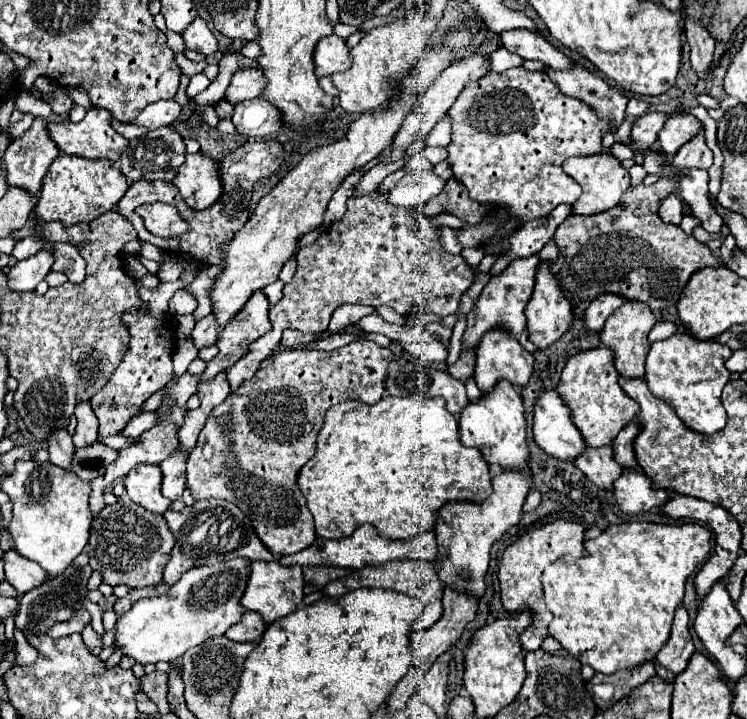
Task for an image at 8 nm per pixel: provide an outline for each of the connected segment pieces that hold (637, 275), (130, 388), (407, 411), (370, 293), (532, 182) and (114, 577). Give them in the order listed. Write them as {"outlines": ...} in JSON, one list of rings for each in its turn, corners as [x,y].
{"outlines":[[[[703,130],[693,142],[681,146],[669,162],[673,162],[675,170],[671,178],[659,178],[653,186],[631,186],[613,210],[593,216],[573,214],[557,228],[553,240],[561,254],[567,256],[557,278],[569,300],[591,302],[605,292],[613,292],[623,294],[627,300],[645,302],[653,312],[673,310],[681,290],[695,270],[721,264],[705,244],[685,234],[679,226],[665,224],[658,212],[660,201],[678,191],[680,176],[685,170],[707,170],[713,164],[713,152],[705,144]]],[[[127,310],[123,314],[123,322],[129,328],[129,350],[117,370],[113,372],[113,378],[103,386],[101,392],[97,392],[91,398],[91,406],[95,416],[99,418],[99,436],[113,436],[119,434],[127,422],[139,414],[143,402],[157,390],[161,390],[171,374],[173,374],[173,350],[175,350],[175,324],[171,318],[157,320],[147,310]]],[[[387,396],[387,398],[381,398],[375,406],[369,406],[369,404],[363,404],[363,402],[353,402],[353,400],[347,400],[347,402],[341,402],[341,404],[335,404],[333,408],[327,410],[325,414],[325,424],[319,432],[319,438],[317,438],[317,452],[315,456],[301,468],[299,472],[299,480],[297,480],[305,500],[307,500],[307,508],[309,512],[313,514],[313,520],[315,520],[315,530],[317,530],[317,536],[321,538],[327,538],[327,540],[339,540],[339,538],[345,538],[345,536],[351,536],[351,532],[361,526],[361,524],[371,524],[375,526],[375,530],[379,532],[379,536],[383,538],[399,538],[399,540],[405,540],[405,538],[413,538],[415,534],[423,532],[423,530],[429,530],[435,526],[435,518],[437,518],[437,512],[439,508],[445,504],[445,502],[451,502],[451,500],[473,500],[473,502],[483,502],[491,490],[491,476],[489,476],[489,464],[485,462],[483,454],[477,450],[477,448],[467,448],[459,442],[459,428],[457,428],[457,420],[453,414],[449,414],[445,410],[445,400],[443,398],[425,398],[425,396]]],[[[371,192],[365,196],[351,196],[347,200],[347,212],[333,222],[325,234],[319,236],[317,242],[303,246],[295,260],[297,260],[297,272],[289,284],[283,288],[283,298],[271,306],[269,318],[273,324],[273,330],[249,346],[249,352],[245,358],[241,358],[235,366],[227,370],[227,380],[233,390],[239,388],[243,380],[249,380],[255,376],[261,360],[269,358],[273,348],[279,344],[283,330],[297,328],[302,333],[319,333],[327,330],[331,314],[341,304],[369,304],[369,306],[389,306],[399,314],[409,314],[413,310],[421,312],[433,312],[441,316],[455,314],[459,308],[461,296],[471,288],[473,284],[473,268],[465,262],[463,256],[455,256],[443,250],[439,242],[439,226],[433,224],[429,216],[423,214],[421,208],[399,208],[389,206],[389,192]]],[[[521,66],[501,74],[489,72],[477,82],[467,84],[451,106],[449,116],[453,120],[453,140],[447,146],[447,162],[453,176],[467,186],[473,200],[509,208],[511,218],[519,224],[547,218],[559,204],[571,206],[581,196],[581,186],[561,170],[561,162],[571,156],[599,154],[603,136],[613,132],[613,126],[601,122],[585,102],[561,94],[557,84],[553,84],[545,72],[529,72]]],[[[123,496],[115,504],[105,506],[93,520],[85,552],[89,556],[89,566],[95,572],[101,572],[105,584],[141,588],[161,582],[173,544],[175,538],[171,536],[163,516],[149,514],[149,510],[133,504],[127,496]]]]}

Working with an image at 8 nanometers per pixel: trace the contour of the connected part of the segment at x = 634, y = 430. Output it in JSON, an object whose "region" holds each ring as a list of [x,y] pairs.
{"region":[[[633,420],[617,434],[617,438],[611,444],[613,452],[615,452],[615,462],[619,462],[623,468],[637,468],[633,442],[639,432],[641,432],[641,424],[637,420]]]}

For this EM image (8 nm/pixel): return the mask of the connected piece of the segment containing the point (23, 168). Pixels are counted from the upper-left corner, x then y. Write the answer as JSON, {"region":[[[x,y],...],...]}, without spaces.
{"region":[[[51,114],[49,118],[35,118],[33,126],[21,138],[15,138],[11,142],[11,146],[7,148],[5,164],[7,164],[9,186],[19,186],[19,188],[25,188],[29,192],[39,192],[41,190],[41,180],[47,174],[49,164],[59,156],[57,146],[53,146],[53,140],[49,138],[49,134],[45,134],[45,126],[49,126],[49,122],[67,122],[67,116]]]}

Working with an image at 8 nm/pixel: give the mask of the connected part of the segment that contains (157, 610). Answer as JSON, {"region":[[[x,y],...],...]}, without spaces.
{"region":[[[235,558],[235,560],[227,560],[215,566],[201,566],[201,568],[191,568],[189,572],[185,572],[181,576],[181,580],[177,584],[173,584],[173,588],[159,596],[159,598],[145,598],[145,600],[137,600],[129,612],[121,614],[117,618],[115,624],[115,650],[121,650],[123,656],[131,656],[135,658],[139,664],[157,664],[161,660],[165,662],[175,662],[177,658],[181,658],[189,648],[215,638],[215,636],[223,636],[229,626],[237,624],[243,616],[241,610],[241,596],[245,592],[247,586],[247,578],[249,578],[249,560],[247,558]]]}

